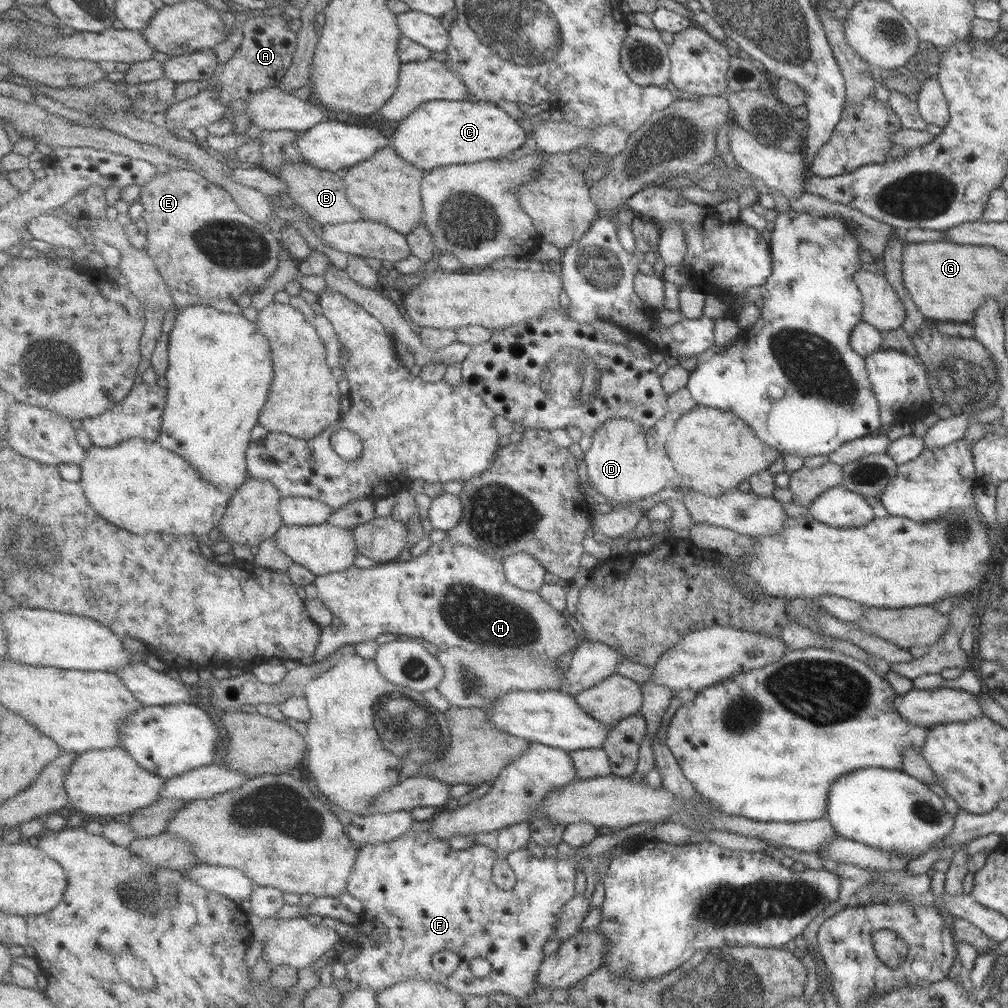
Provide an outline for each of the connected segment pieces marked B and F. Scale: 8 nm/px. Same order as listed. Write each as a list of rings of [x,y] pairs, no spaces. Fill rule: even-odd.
[[[307,162],[287,163],[284,164],[275,174],[289,189],[289,196],[294,200],[300,208],[304,209],[314,220],[318,221],[321,225],[334,225],[344,222],[357,222],[363,218],[363,212],[355,208],[347,197],[347,186],[341,176],[337,176],[334,172],[319,169]]]
[[[411,830],[399,838],[384,842],[383,844],[368,844],[359,851],[357,862],[354,866],[354,873],[348,880],[347,891],[364,905],[363,911],[359,914],[360,921],[355,925],[356,937],[353,941],[349,939],[342,940],[349,944],[349,947],[354,946],[357,950],[356,955],[345,965],[348,978],[361,988],[372,988],[377,993],[389,989],[390,986],[395,986],[404,980],[411,978],[419,980],[422,978],[423,980],[430,980],[431,982],[440,982],[443,986],[453,990],[453,992],[458,992],[463,995],[488,996],[491,993],[507,993],[513,996],[515,1001],[519,1000],[520,1002],[528,999],[529,996],[534,995],[534,991],[538,988],[538,984],[536,984],[537,975],[539,974],[542,962],[547,958],[543,946],[545,946],[545,944],[549,942],[549,939],[555,934],[560,910],[567,902],[576,896],[575,882],[577,882],[577,874],[579,874],[580,870],[577,864],[579,864],[583,858],[583,855],[576,854],[558,855],[556,858],[552,858],[551,856],[540,858],[539,856],[533,855],[525,846],[506,856],[507,863],[513,870],[513,874],[516,875],[516,884],[512,889],[502,890],[493,882],[493,862],[497,860],[497,852],[490,846],[475,843],[472,847],[464,849],[454,842],[435,838],[431,832]],[[444,950],[453,951],[461,958],[456,970],[447,976],[444,973],[435,971],[431,967],[431,956],[433,956],[435,952],[443,952]],[[479,957],[487,959],[493,968],[491,973],[483,978],[475,977],[469,967],[469,964],[471,964],[475,958]]]

